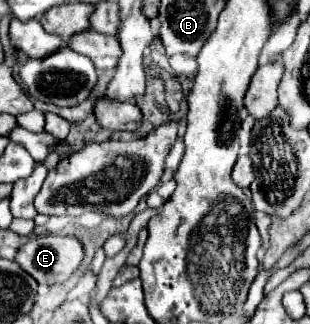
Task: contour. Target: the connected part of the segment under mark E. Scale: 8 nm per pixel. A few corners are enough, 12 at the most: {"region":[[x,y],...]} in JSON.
{"region":[[40,235],[16,263],[38,283],[64,283],[84,257],[74,237]]}

